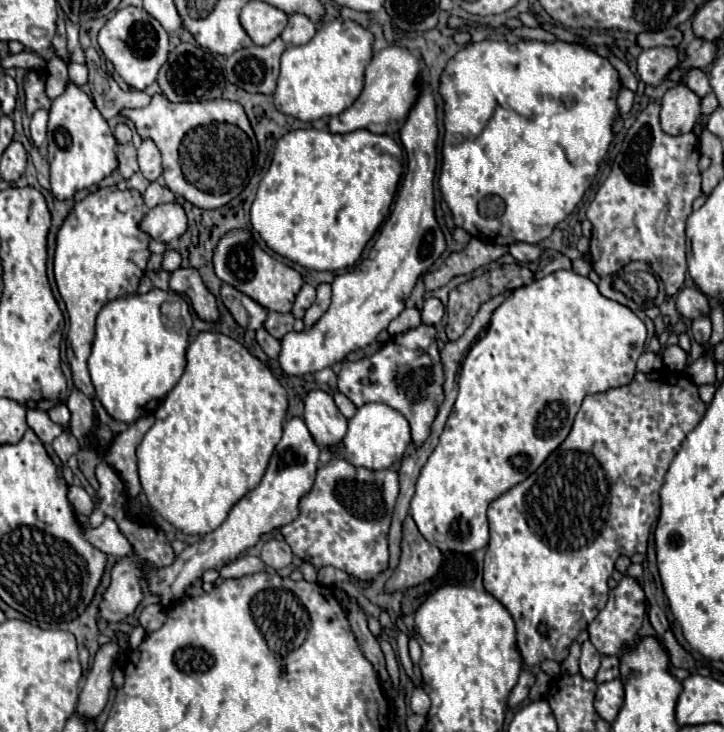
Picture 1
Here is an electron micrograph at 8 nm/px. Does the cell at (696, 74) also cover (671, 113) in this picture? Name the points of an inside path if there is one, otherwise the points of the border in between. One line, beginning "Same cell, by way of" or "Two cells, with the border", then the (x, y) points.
Two cells, with the border (682, 81), (690, 89), (692, 89), (692, 91), (695, 91), (702, 98)

